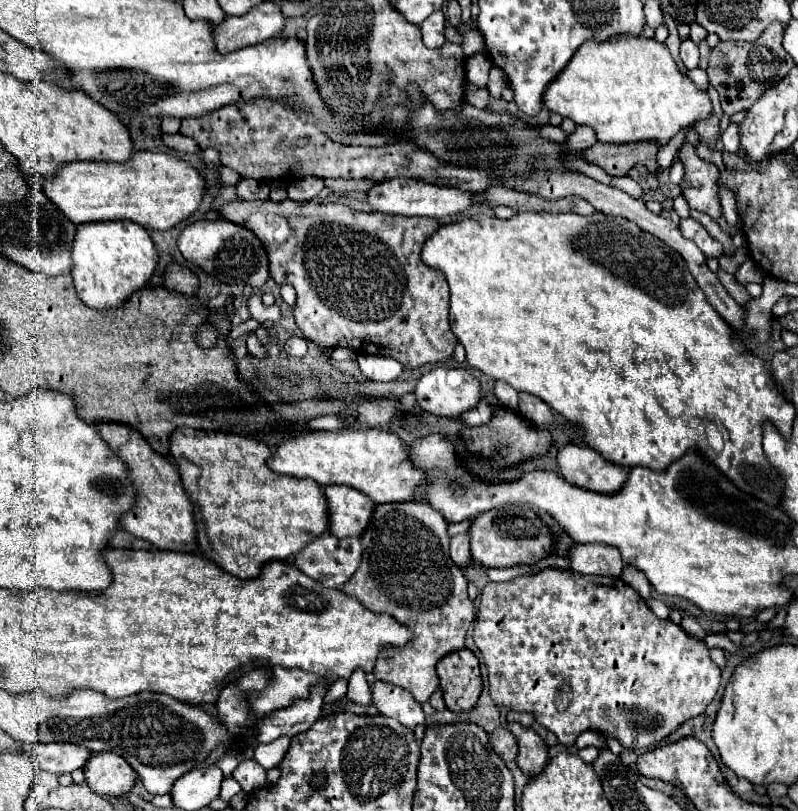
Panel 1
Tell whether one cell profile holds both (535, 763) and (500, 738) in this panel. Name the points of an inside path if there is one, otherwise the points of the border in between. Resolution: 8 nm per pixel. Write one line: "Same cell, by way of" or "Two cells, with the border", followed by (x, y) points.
Two cells, with the border (507, 728), (515, 736), (515, 739), (517, 740), (518, 753), (516, 761)

